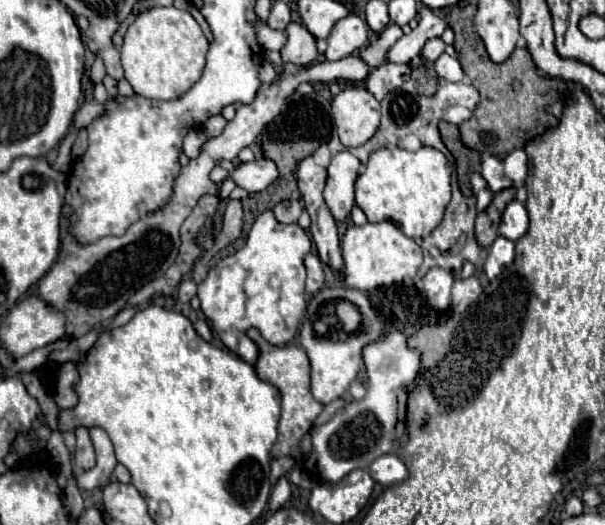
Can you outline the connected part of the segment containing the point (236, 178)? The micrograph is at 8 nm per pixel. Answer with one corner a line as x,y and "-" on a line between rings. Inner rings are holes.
267,158
253,162
239,162
239,164
233,164
231,160
223,160
219,164
229,172
229,178
247,192
261,192
277,178
277,166
273,160

